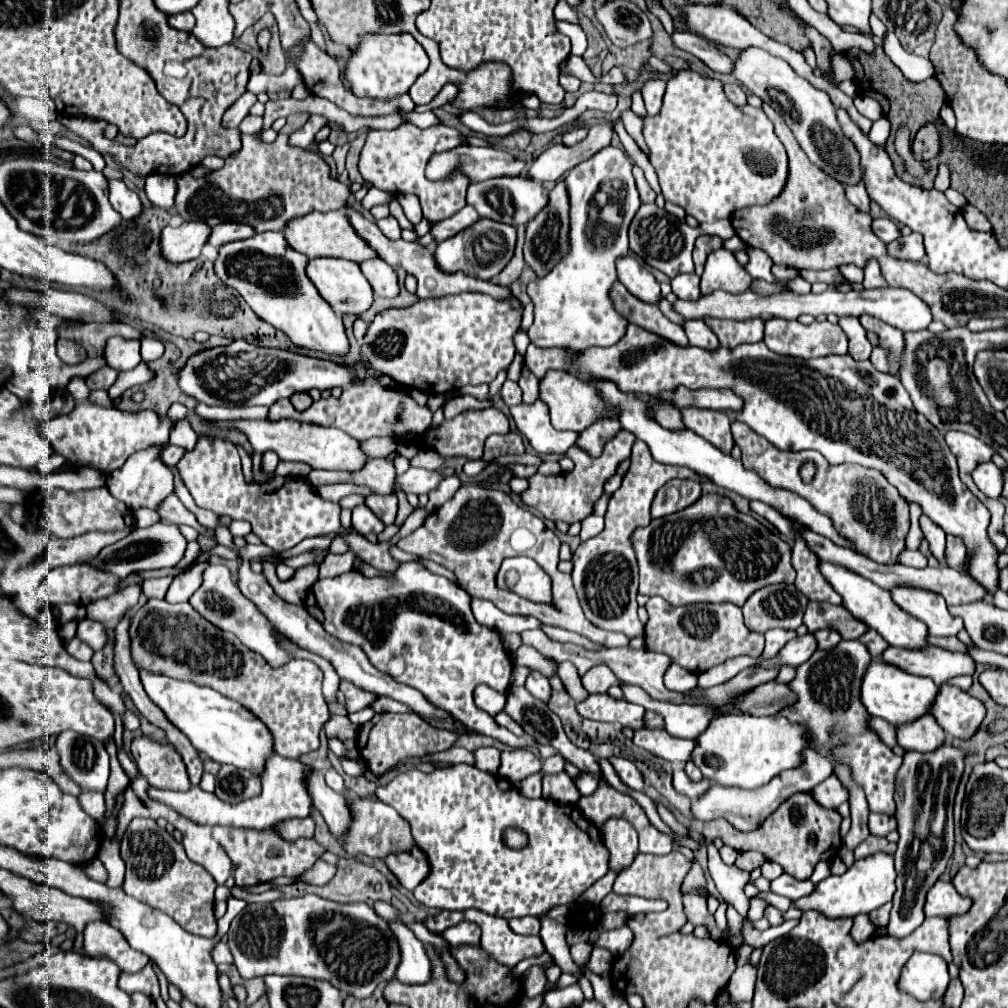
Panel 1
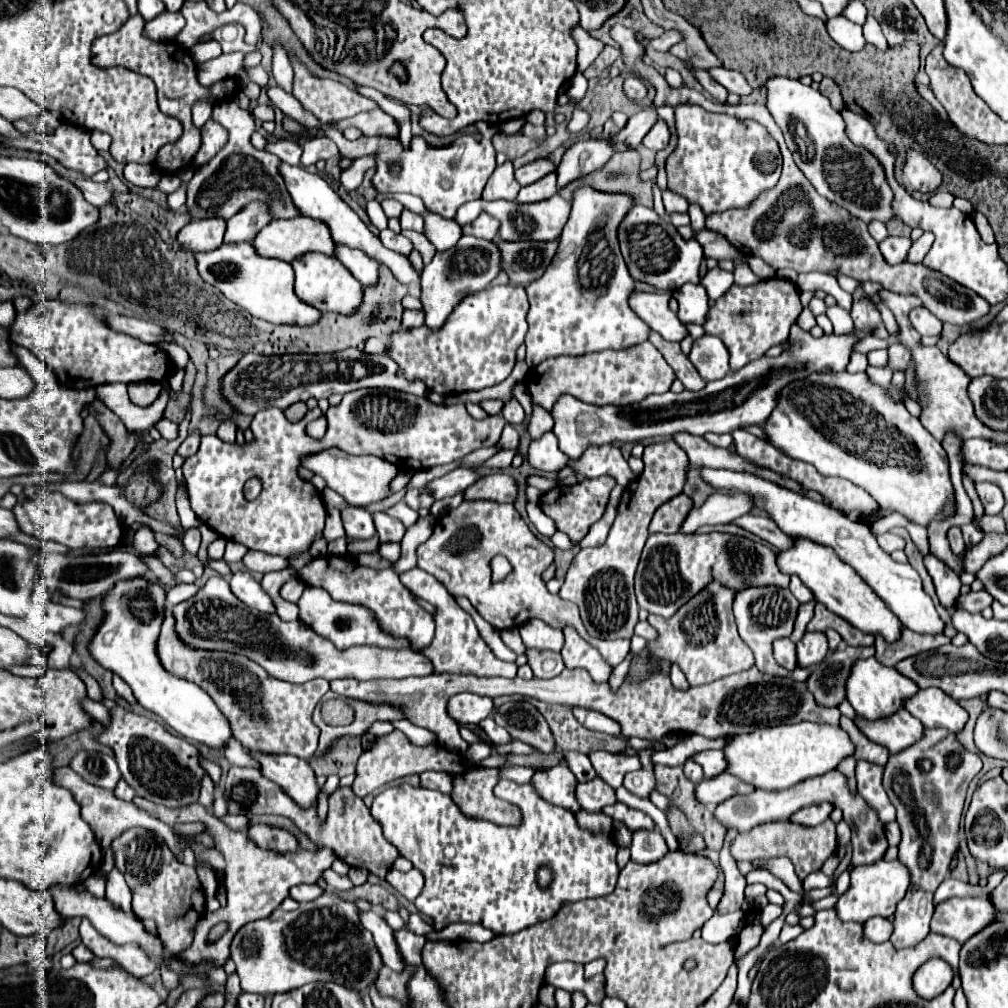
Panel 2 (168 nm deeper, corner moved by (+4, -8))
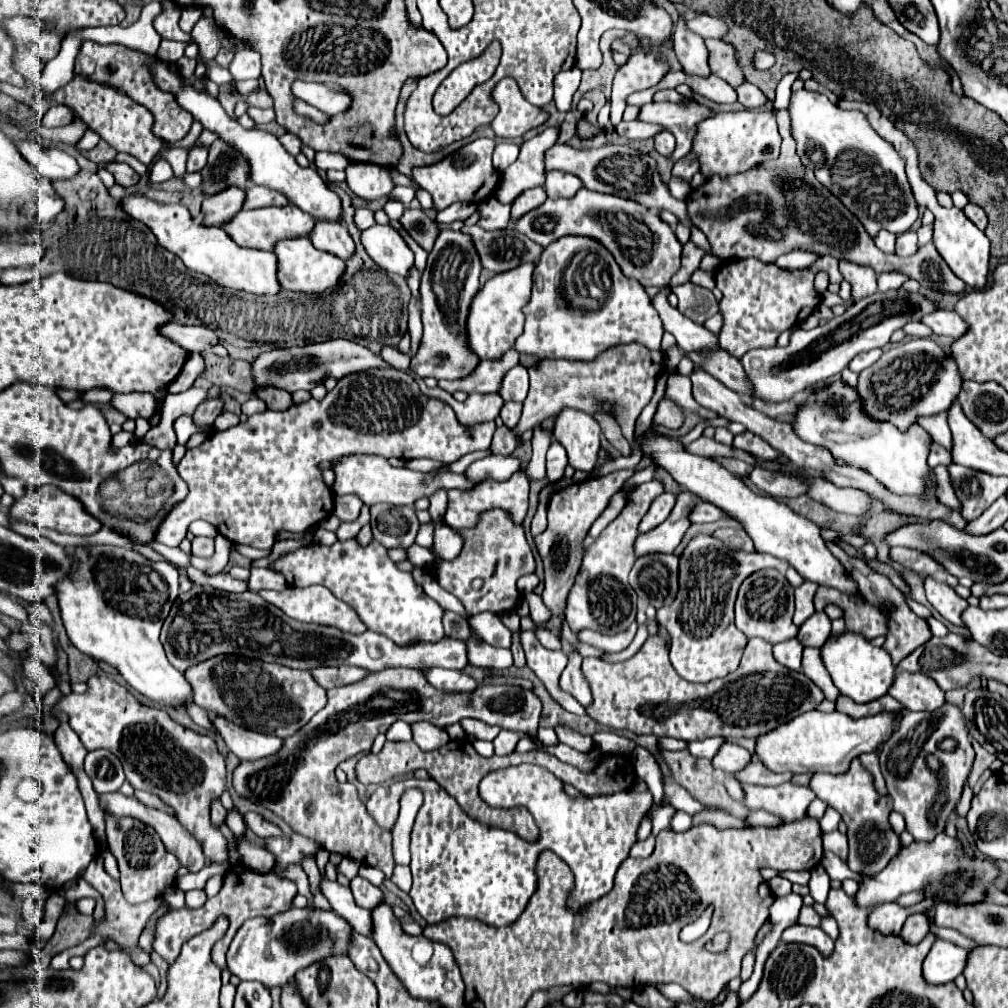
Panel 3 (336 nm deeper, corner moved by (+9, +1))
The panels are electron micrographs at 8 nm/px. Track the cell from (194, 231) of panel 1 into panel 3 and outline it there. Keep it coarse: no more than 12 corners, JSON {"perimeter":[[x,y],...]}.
{"perimeter":[[227,187],[203,201],[205,225],[223,225],[243,209],[245,191]]}

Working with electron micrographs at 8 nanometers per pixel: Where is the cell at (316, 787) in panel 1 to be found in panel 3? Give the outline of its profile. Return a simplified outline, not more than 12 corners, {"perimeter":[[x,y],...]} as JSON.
{"perimeter":[[209,715],[215,731],[241,761],[277,753],[283,739]]}

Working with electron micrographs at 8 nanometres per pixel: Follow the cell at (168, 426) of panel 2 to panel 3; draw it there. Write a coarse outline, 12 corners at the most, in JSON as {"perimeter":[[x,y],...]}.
{"perimeter":[[115,393],[111,407],[129,417],[122,429],[133,433],[137,417],[155,415],[149,393]]}

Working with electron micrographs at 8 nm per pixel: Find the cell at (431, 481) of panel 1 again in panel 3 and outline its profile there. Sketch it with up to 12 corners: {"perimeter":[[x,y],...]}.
{"perimeter":[[489,455],[465,475],[471,481],[507,481],[521,471],[513,455]]}

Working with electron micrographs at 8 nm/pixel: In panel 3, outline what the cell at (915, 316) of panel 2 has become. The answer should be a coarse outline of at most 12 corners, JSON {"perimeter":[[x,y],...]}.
{"perimeter":[[935,311],[923,323],[953,341],[967,333],[955,311]]}

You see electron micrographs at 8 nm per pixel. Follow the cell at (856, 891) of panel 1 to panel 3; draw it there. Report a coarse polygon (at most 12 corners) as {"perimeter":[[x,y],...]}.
{"perimeter":[[957,837],[905,847],[857,905],[871,909],[923,891],[935,903],[973,905],[1001,875]]}

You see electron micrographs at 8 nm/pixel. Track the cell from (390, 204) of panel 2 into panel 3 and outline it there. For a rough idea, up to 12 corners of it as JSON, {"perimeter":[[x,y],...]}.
{"perimeter":[[397,187],[393,191],[407,207],[415,199],[413,187]]}

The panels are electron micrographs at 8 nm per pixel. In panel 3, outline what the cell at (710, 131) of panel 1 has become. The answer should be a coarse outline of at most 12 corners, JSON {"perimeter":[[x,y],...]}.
{"perimeter":[[717,113],[697,125],[701,173],[743,173],[777,159],[775,115]]}

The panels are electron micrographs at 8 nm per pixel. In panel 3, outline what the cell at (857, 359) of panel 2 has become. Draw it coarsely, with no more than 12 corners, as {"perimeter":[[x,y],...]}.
{"perimeter":[[871,349],[849,363],[849,369],[861,373],[881,355],[881,349]]}

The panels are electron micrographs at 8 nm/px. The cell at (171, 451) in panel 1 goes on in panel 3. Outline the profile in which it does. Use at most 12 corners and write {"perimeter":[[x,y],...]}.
{"perimeter":[[223,399],[201,403],[193,415],[195,425],[213,425],[223,411]]}

